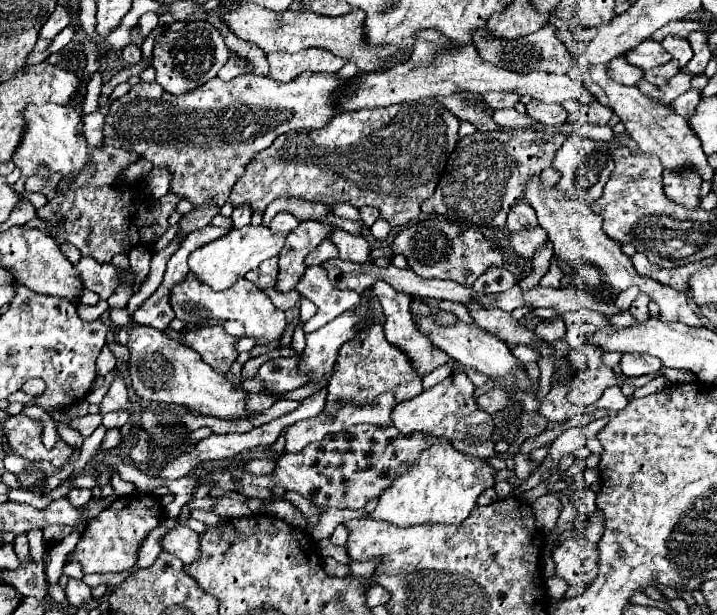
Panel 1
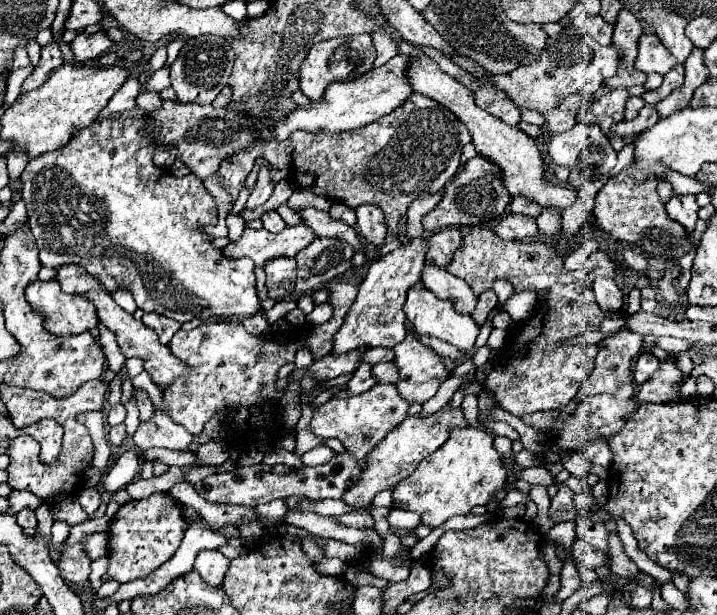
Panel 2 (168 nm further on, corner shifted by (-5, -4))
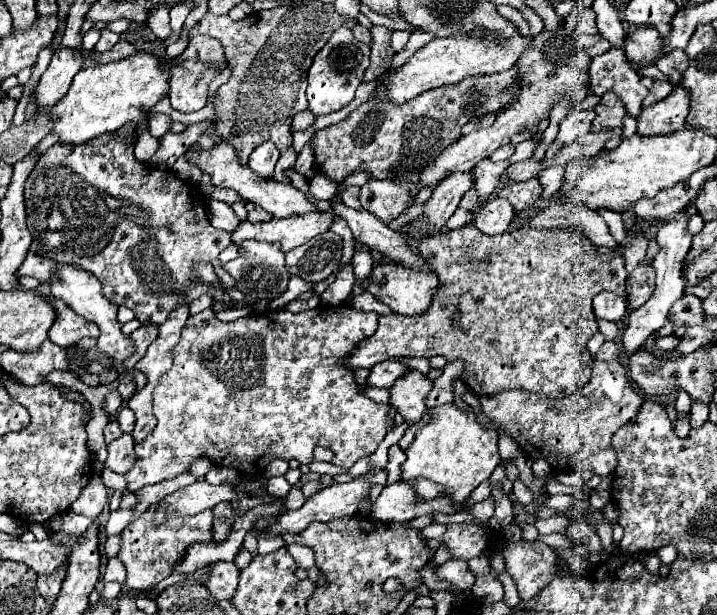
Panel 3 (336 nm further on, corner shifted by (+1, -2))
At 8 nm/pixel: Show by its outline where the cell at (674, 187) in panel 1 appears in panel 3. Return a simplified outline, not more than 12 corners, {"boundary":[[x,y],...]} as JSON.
{"boundary":[[688,213],[660,225],[656,291],[622,333],[626,353],[658,331],[684,293],[680,267],[690,251]]}

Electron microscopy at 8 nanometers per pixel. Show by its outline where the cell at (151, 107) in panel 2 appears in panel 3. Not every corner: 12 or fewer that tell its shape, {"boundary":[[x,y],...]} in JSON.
{"boundary":[[150,115],[150,135],[162,137],[168,133],[168,115]]}

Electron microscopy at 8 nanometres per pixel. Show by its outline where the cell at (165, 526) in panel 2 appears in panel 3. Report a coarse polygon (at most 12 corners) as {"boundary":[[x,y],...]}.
{"boundary":[[150,505],[122,533],[132,591],[166,579],[186,547],[212,541],[212,511],[154,525]]}

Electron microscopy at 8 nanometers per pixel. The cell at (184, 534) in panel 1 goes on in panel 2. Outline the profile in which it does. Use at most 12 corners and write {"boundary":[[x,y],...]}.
{"boundary":[[202,551],[194,569],[208,585],[222,587],[228,559]]}

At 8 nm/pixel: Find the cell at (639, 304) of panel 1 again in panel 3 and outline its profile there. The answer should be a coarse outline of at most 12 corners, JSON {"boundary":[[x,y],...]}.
{"boundary":[[642,261],[626,279],[628,305],[638,309],[654,293],[654,267]]}

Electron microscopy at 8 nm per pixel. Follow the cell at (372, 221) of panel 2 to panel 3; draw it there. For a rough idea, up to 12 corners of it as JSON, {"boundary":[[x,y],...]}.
{"boundary":[[348,187],[342,193],[346,207],[364,211],[360,189]]}

